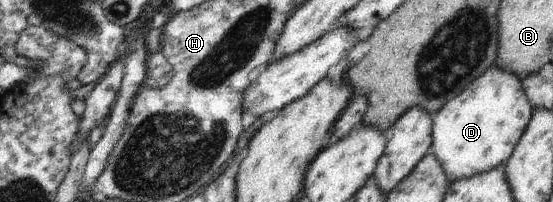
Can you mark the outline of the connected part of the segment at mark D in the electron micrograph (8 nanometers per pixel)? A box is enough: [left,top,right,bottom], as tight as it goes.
[430,64,532,182]

